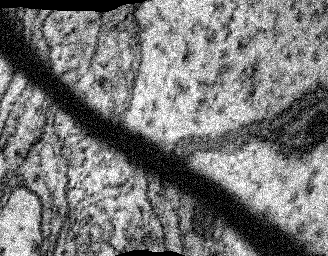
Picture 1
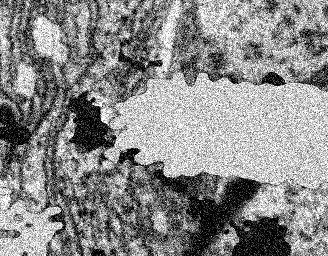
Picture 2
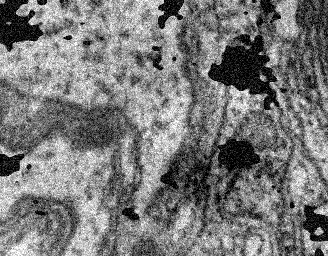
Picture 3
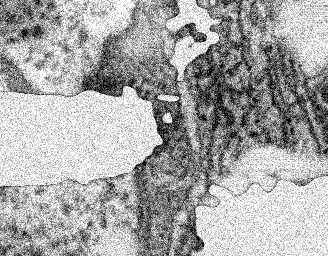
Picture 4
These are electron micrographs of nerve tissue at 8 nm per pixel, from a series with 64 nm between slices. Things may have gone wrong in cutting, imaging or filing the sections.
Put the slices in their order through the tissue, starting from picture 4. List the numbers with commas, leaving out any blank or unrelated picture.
4, 2, 1, 3

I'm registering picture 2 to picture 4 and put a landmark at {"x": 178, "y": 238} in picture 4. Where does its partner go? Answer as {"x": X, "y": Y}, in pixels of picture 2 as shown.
{"x": 161, "y": 237}

